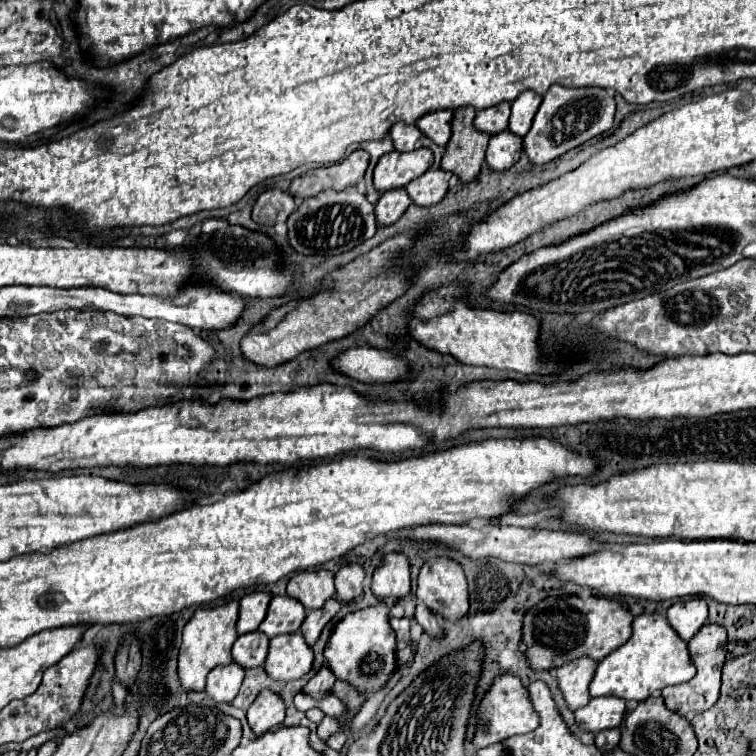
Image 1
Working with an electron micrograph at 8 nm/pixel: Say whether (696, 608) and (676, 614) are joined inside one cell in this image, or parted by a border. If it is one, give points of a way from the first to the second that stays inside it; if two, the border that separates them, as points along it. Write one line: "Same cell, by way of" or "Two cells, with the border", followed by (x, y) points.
Same cell, by way of (686, 615)

